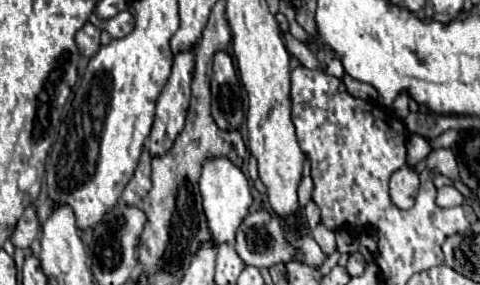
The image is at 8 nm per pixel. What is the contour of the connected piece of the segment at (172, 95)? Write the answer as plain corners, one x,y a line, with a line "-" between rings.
195,49
185,51
185,53
177,53
175,55
175,63
173,63
173,73
167,81
167,85
163,87
159,99
157,99
157,109
155,109
155,121
153,121
153,129
149,135
149,151
151,155
163,155
169,151
173,139
179,135
179,131
183,129
185,123
185,115
189,109
189,97
191,97
191,81
193,81
193,71
195,71

